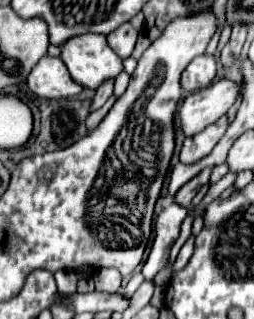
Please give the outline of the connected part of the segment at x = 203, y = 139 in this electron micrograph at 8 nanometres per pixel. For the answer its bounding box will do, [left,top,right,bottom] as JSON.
[181,116,229,164]

